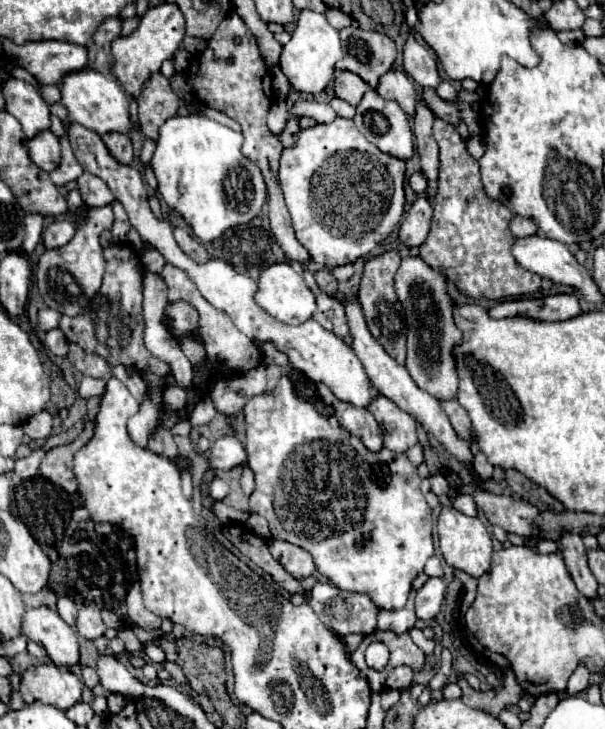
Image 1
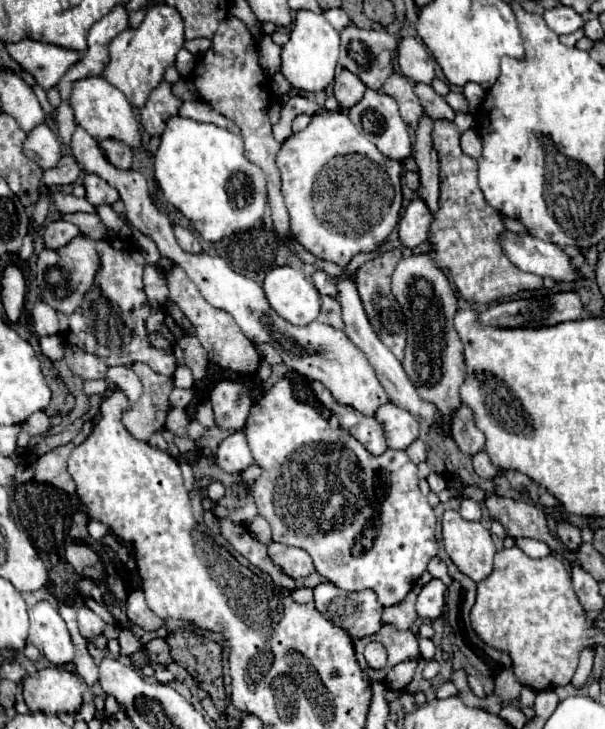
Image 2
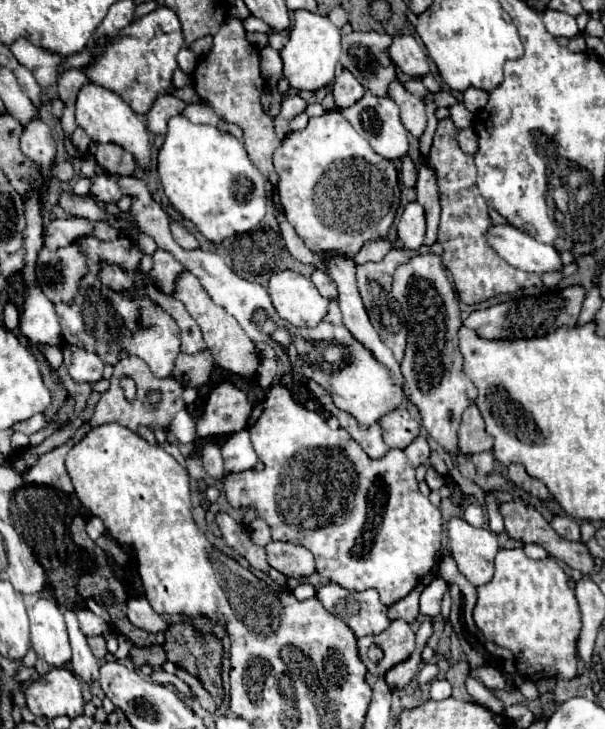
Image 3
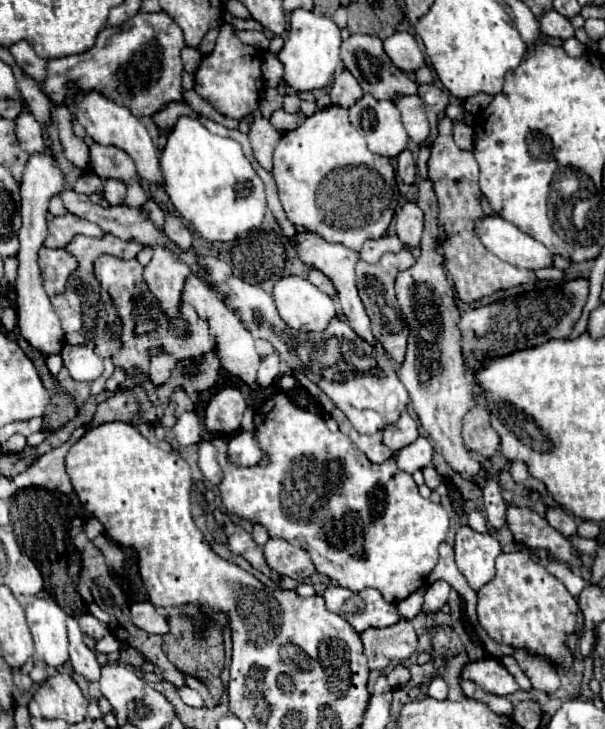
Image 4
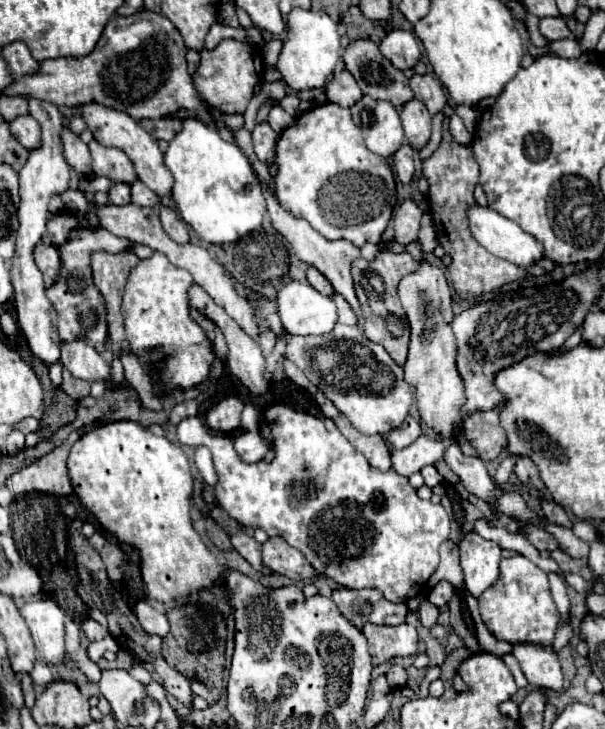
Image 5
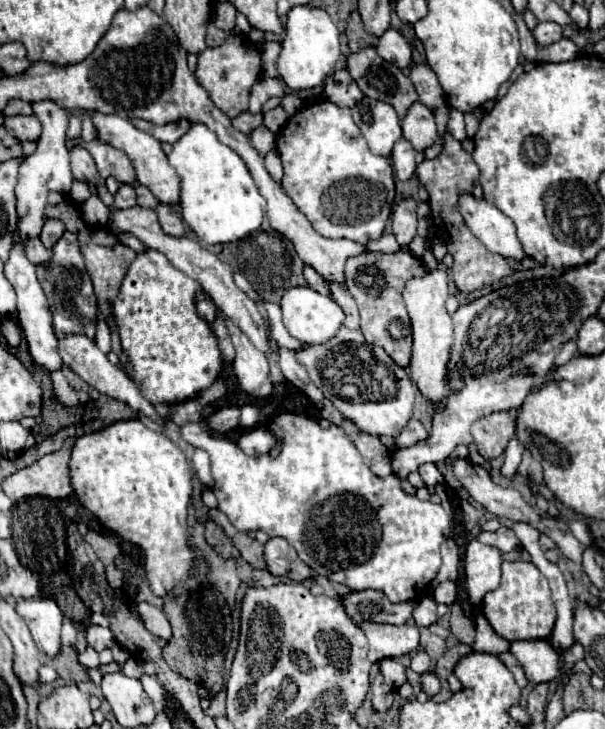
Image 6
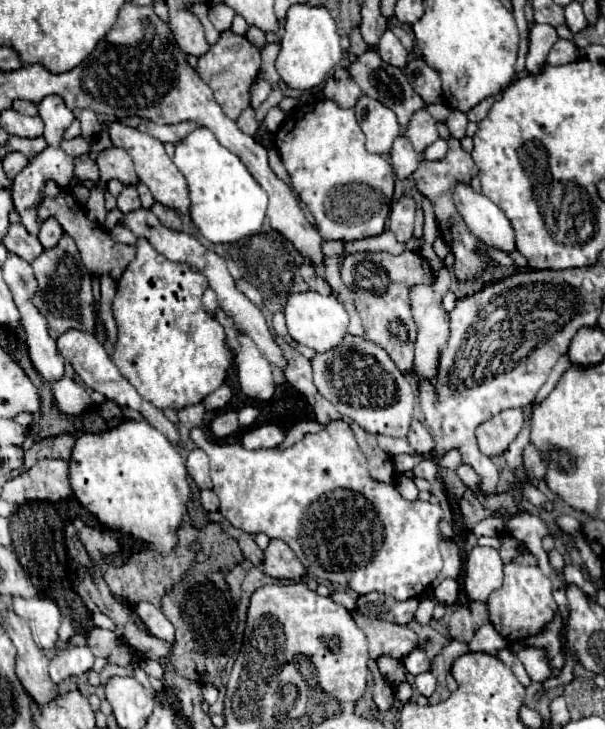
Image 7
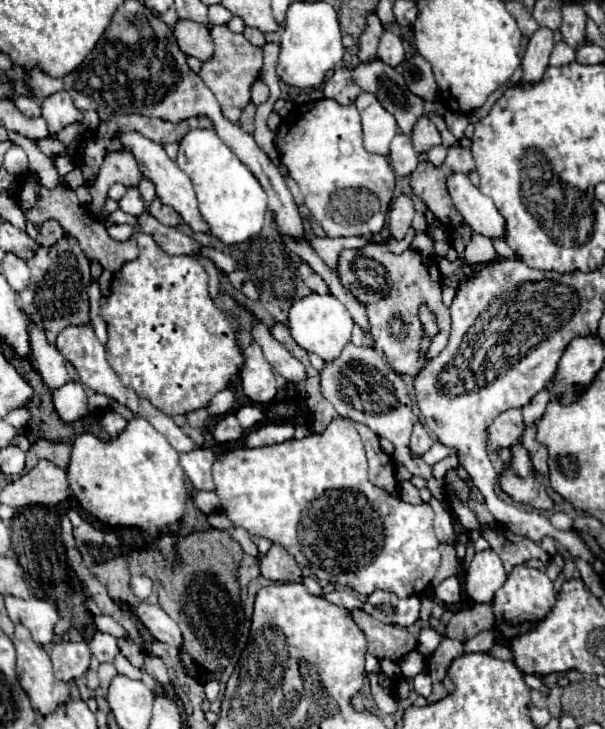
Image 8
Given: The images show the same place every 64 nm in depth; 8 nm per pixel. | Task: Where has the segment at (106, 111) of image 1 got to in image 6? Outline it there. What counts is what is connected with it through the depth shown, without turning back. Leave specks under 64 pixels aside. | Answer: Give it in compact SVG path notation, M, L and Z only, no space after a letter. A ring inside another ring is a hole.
M92 112L92 122L98 130L98 138L104 142L104 144L110 144L114 148L122 148L128 158L132 160L134 164L134 170L136 170L136 178L140 184L148 186L150 192L164 204L180 204L180 176L176 174L176 170L168 164L168 158L162 150L162 144L150 136L148 132L142 132L138 128L134 128L130 124L130 120L126 118L120 118L116 114L98 114L98 112Z

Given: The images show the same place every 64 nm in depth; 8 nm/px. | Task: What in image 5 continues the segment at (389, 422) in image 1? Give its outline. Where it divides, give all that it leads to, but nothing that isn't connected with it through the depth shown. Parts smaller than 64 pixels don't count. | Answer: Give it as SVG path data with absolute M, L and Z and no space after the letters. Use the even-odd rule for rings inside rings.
M408 416L406 422L404 422L400 428L392 430L392 432L386 436L386 446L388 446L390 450L402 450L402 448L410 446L412 442L416 442L420 436L422 436L422 426L420 426L420 422L414 420L412 416Z

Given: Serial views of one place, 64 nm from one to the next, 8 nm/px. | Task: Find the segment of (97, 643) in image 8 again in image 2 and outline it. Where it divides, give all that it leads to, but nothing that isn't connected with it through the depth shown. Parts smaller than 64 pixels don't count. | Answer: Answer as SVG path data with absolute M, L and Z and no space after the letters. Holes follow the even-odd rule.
M86 606L78 608L78 628L84 638L94 638L94 636L102 634L104 626L106 626L106 622L100 616L96 616L90 608L86 608Z

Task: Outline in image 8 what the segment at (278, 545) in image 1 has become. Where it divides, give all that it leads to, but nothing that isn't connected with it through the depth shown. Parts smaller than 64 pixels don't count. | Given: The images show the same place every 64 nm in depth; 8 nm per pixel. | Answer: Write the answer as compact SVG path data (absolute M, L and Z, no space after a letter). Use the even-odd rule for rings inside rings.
M272 546L266 556L260 556L260 574L272 582L302 582L302 574L294 558L280 546Z

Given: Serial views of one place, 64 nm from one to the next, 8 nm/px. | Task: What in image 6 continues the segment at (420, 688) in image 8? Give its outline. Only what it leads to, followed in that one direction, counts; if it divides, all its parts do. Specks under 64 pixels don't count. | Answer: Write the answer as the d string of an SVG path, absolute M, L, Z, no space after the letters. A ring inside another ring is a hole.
M424 672L424 674L420 676L420 688L422 688L422 692L426 692L426 694L432 698L434 694L438 694L440 682L438 682L438 678L436 678L432 672Z

